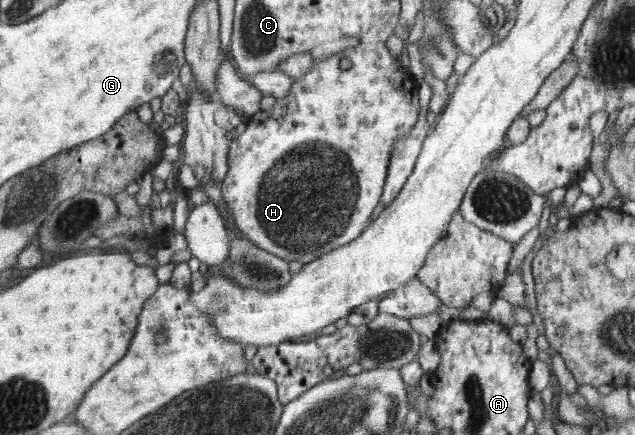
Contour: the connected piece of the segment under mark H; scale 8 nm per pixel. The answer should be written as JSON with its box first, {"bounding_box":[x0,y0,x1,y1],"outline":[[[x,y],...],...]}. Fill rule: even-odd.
{"bounding_box":[221,32,421,264],"outline":[[[376,32],[375,34],[369,34],[366,39],[359,40],[354,47],[327,56],[325,60],[315,60],[313,68],[305,76],[295,79],[295,84],[293,84],[289,95],[277,100],[273,109],[260,111],[250,117],[245,131],[234,140],[229,152],[229,173],[221,187],[221,193],[232,212],[232,218],[237,224],[237,228],[244,233],[248,240],[257,244],[258,248],[291,262],[296,260],[303,264],[312,263],[323,255],[328,255],[332,251],[337,251],[347,244],[353,243],[373,221],[371,216],[373,216],[377,205],[382,202],[384,195],[385,184],[388,179],[388,166],[393,158],[392,152],[395,151],[396,140],[400,140],[402,136],[406,136],[413,131],[417,120],[419,120],[419,114],[421,114],[419,112],[421,110],[419,83],[408,72],[401,73],[396,70],[395,58],[391,56],[389,48],[385,46],[385,41],[386,38],[383,38],[383,34]],[[345,58],[351,61],[352,66],[343,71],[341,62]]]}

